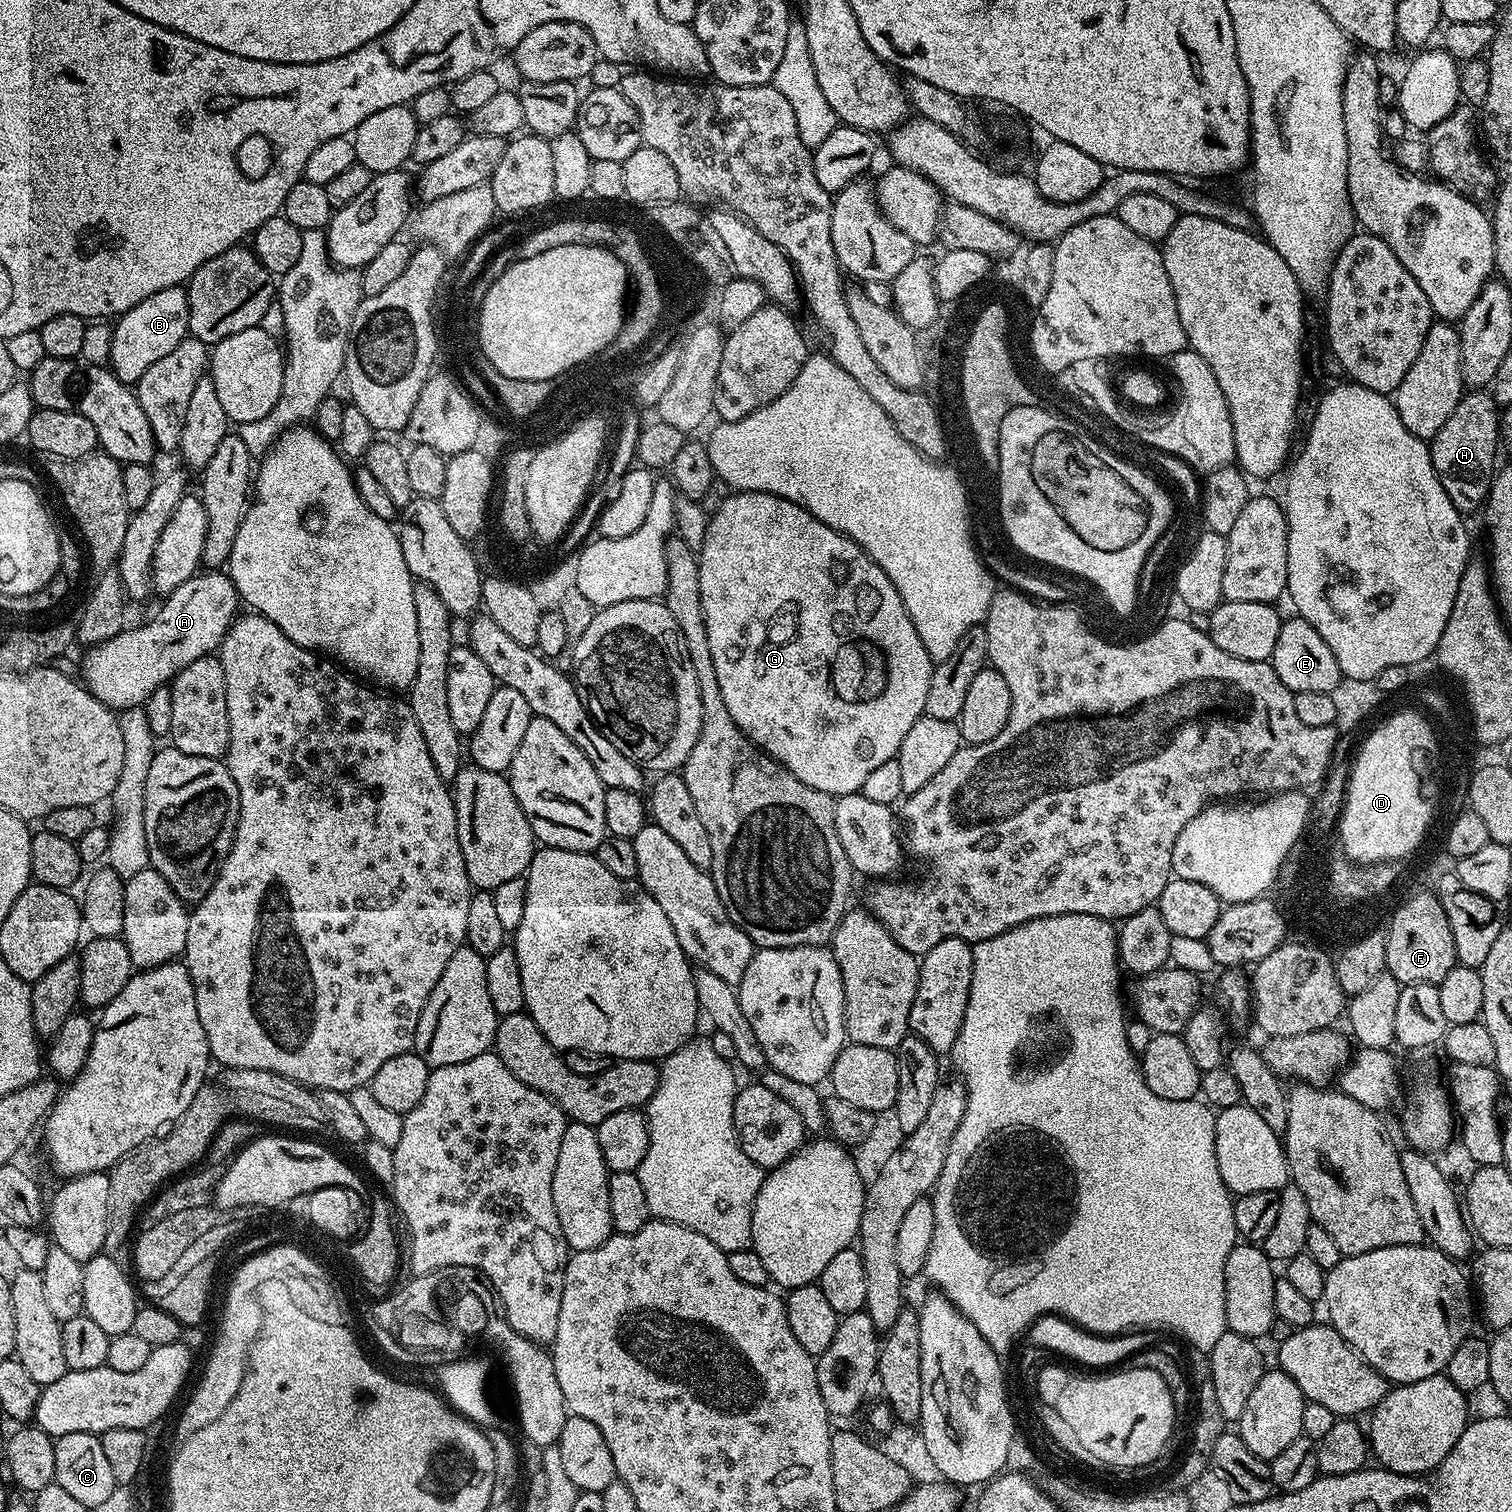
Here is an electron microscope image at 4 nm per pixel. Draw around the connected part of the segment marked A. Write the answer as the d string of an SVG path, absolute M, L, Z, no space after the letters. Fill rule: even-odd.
M204 570L191 576L182 586L163 597L164 605L153 614L152 620L145 622L141 628L125 627L114 638L101 644L91 645L80 664L82 683L104 705L113 710L123 710L143 705L145 700L154 694L154 690L165 687L173 676L177 676L190 662L198 662L198 658L213 655L228 633L228 627L238 615L242 601L236 587L232 585L232 577L220 570Z

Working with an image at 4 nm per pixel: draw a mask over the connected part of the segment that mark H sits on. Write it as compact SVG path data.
M1468 390L1461 396L1454 414L1446 418L1442 430L1432 437L1432 465L1461 514L1479 513L1484 506L1496 464L1496 443L1500 440L1500 412L1496 397L1488 390Z

